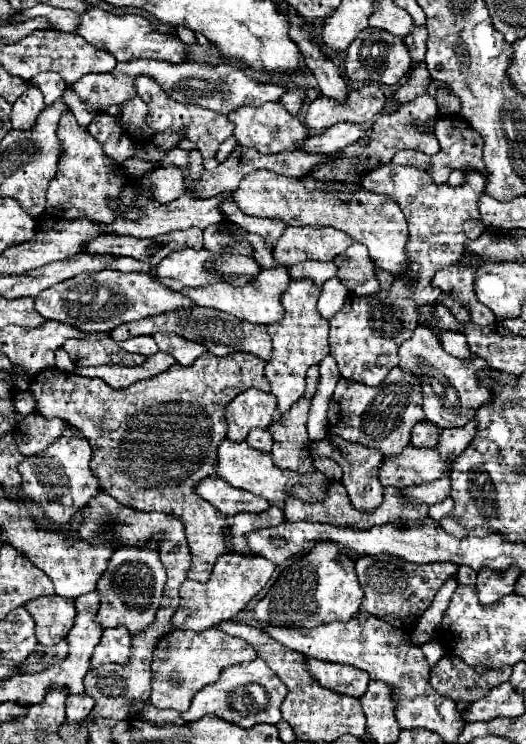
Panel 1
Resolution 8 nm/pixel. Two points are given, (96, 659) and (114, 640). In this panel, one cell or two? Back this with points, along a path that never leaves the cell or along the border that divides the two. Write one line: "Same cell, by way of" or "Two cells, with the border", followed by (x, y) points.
Same cell, by way of (106, 648)

